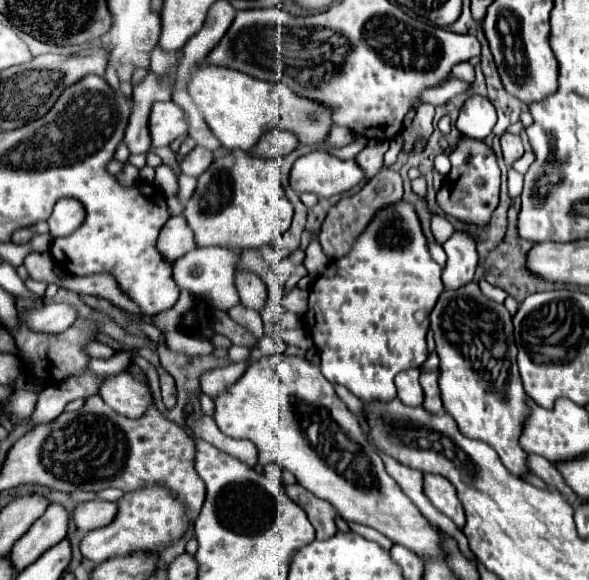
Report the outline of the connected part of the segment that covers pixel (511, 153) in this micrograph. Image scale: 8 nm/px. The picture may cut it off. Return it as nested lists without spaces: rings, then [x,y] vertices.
[[[504,134],[500,138],[500,144],[502,144],[502,152],[504,152],[504,162],[510,166],[512,162],[516,162],[522,154],[524,154],[524,148],[522,148],[522,140],[520,136],[516,134]]]

